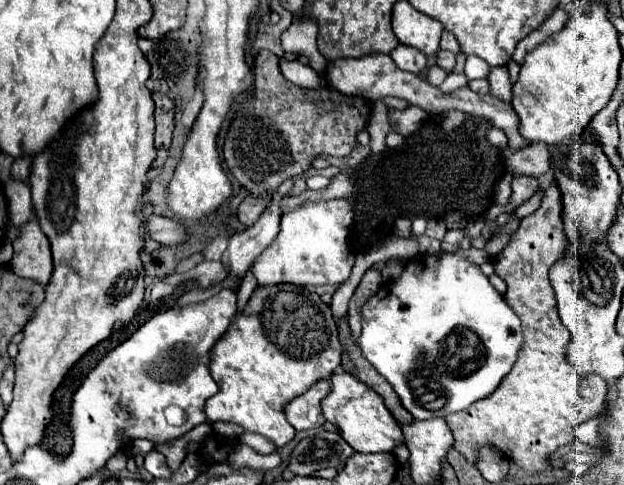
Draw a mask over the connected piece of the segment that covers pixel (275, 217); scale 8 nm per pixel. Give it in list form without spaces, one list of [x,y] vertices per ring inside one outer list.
[[[275,194],[267,204],[261,218],[247,230],[235,232],[229,238],[229,246],[223,252],[223,264],[239,278],[251,268],[255,258],[277,238],[281,222],[281,200],[283,196]]]

